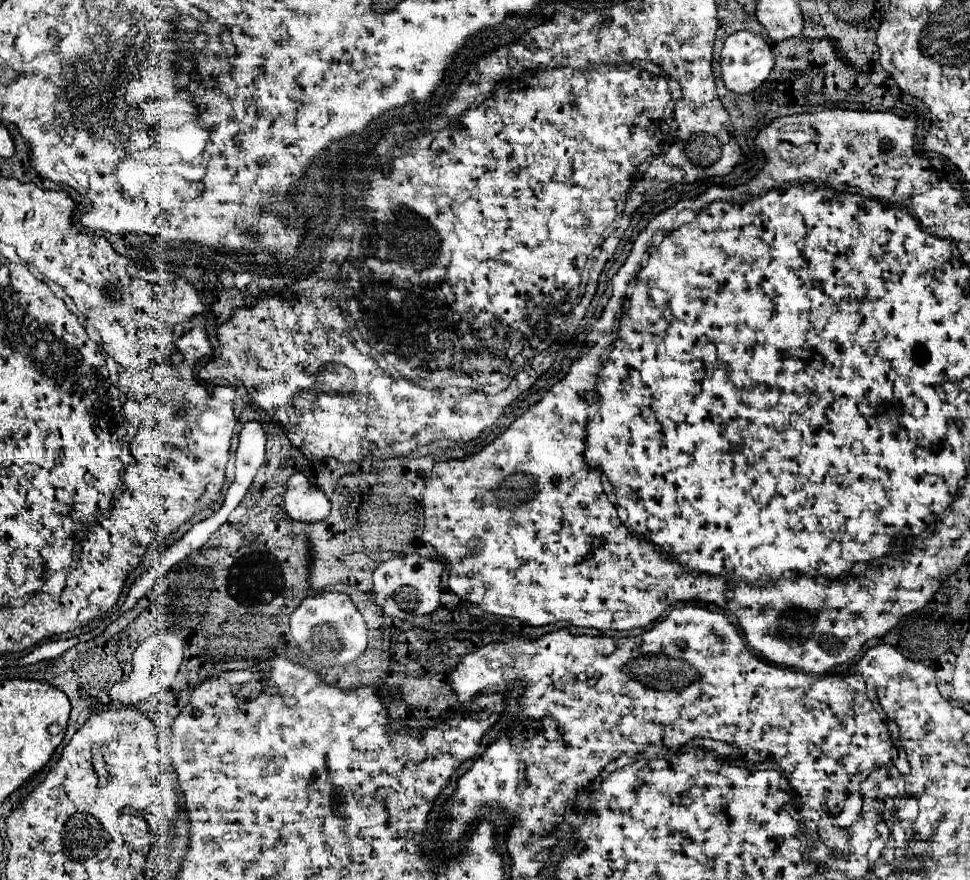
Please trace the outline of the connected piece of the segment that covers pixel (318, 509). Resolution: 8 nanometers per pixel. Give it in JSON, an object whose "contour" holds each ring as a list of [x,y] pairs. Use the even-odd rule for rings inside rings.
{"contour":[[[294,473],[286,481],[284,511],[294,521],[322,521],[330,513],[330,501],[320,487],[308,481],[304,473]]]}

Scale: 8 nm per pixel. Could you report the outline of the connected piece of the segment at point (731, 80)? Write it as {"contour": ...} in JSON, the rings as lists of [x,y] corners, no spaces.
{"contour":[[[750,31],[732,33],[720,55],[724,85],[734,93],[752,93],[774,67],[774,55],[768,43]]]}

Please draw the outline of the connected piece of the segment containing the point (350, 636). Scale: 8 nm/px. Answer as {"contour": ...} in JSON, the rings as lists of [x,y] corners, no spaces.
{"contour":[[[322,591],[306,597],[290,615],[290,633],[298,647],[320,667],[332,667],[358,659],[366,649],[368,627],[352,599],[340,591]]]}

